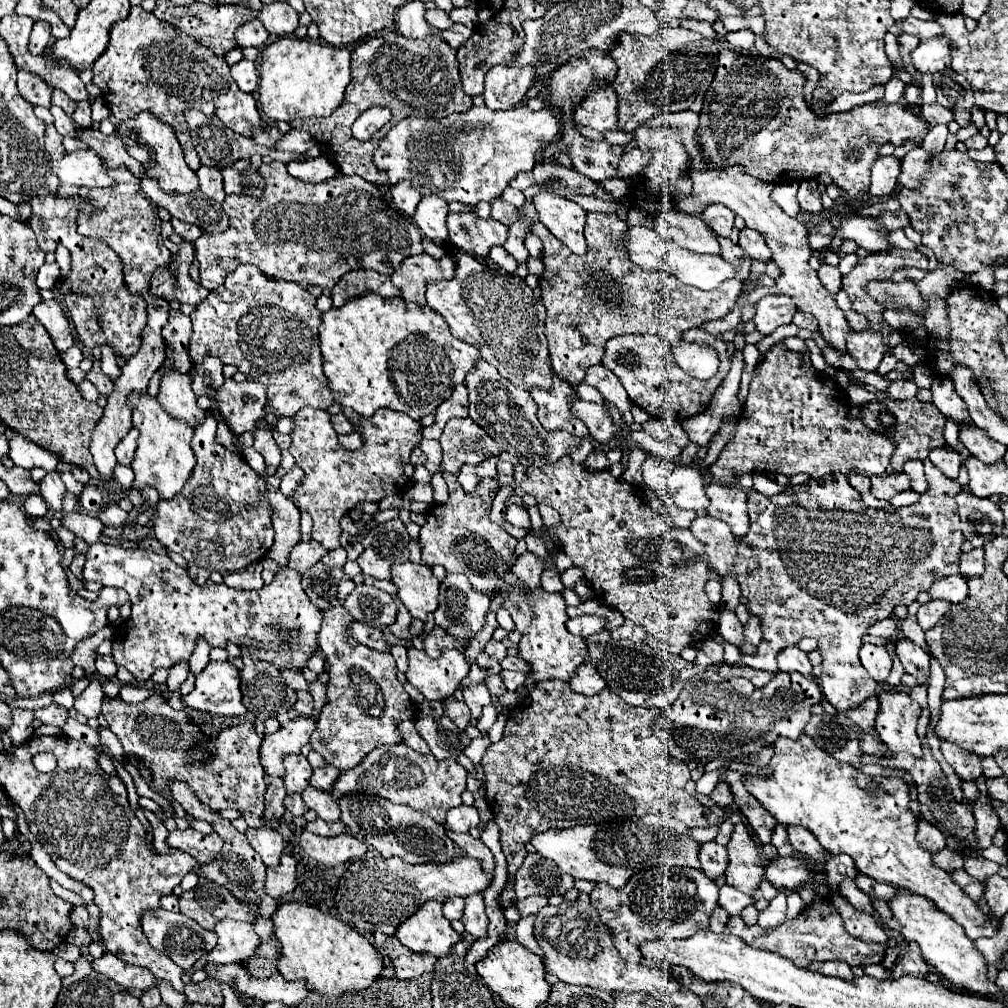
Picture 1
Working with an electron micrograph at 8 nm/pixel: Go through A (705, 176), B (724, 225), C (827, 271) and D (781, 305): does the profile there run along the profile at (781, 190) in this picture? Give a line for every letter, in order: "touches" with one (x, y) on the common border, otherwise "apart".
A: touches (779, 206)
B: apart
C: apart
D: apart

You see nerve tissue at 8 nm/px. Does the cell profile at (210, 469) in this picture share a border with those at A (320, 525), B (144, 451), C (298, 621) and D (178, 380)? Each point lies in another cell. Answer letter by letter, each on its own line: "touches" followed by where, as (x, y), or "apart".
A: apart
B: touches (191, 471)
C: touches (193, 580)
D: touches (203, 421)

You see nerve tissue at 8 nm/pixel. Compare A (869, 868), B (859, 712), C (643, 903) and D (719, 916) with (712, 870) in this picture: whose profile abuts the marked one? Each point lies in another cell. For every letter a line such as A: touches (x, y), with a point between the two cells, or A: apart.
A: apart
B: apart
C: touches (707, 875)
D: apart

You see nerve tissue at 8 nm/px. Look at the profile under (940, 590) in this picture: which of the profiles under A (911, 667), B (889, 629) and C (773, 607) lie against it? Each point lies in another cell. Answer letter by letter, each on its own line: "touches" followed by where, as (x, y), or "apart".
A: apart
B: apart
C: touches (942, 578)

